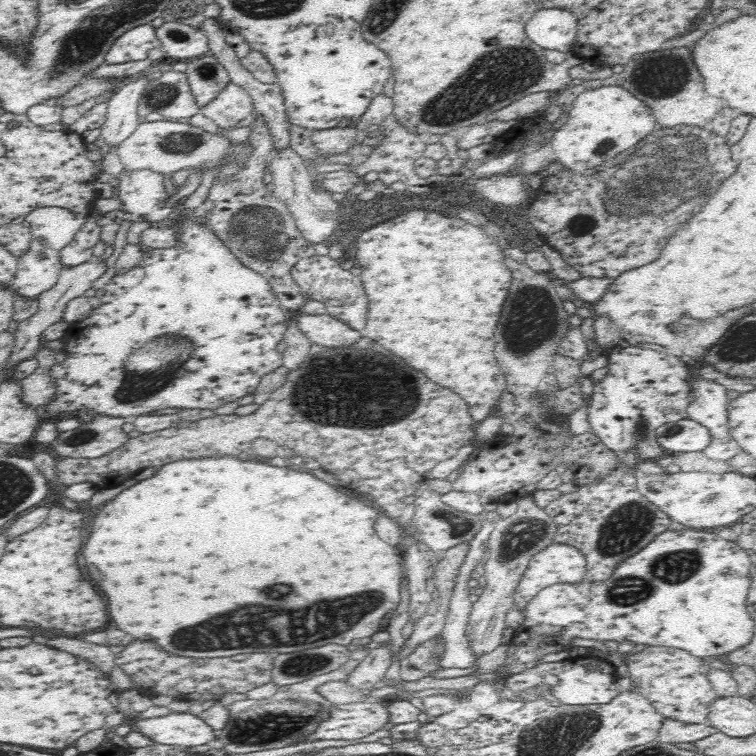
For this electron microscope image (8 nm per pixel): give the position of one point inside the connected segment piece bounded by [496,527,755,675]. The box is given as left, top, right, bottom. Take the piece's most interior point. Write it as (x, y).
(687, 589)

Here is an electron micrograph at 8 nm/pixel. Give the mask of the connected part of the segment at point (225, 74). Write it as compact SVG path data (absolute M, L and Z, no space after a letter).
M210 54L187 61L184 71L188 77L190 90L200 107L218 96L218 93L234 78L219 58Z

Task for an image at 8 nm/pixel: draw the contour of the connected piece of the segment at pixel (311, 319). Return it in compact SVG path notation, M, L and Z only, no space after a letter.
M303 314L297 316L298 327L314 345L328 347L348 347L356 344L363 336L359 330L344 324L332 315Z

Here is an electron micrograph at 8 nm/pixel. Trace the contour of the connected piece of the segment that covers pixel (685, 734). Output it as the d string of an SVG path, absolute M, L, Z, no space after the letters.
M664 717L657 740L672 745L680 745L682 742L695 743L701 738L718 733L719 730L712 725L704 723L686 723L674 718Z

